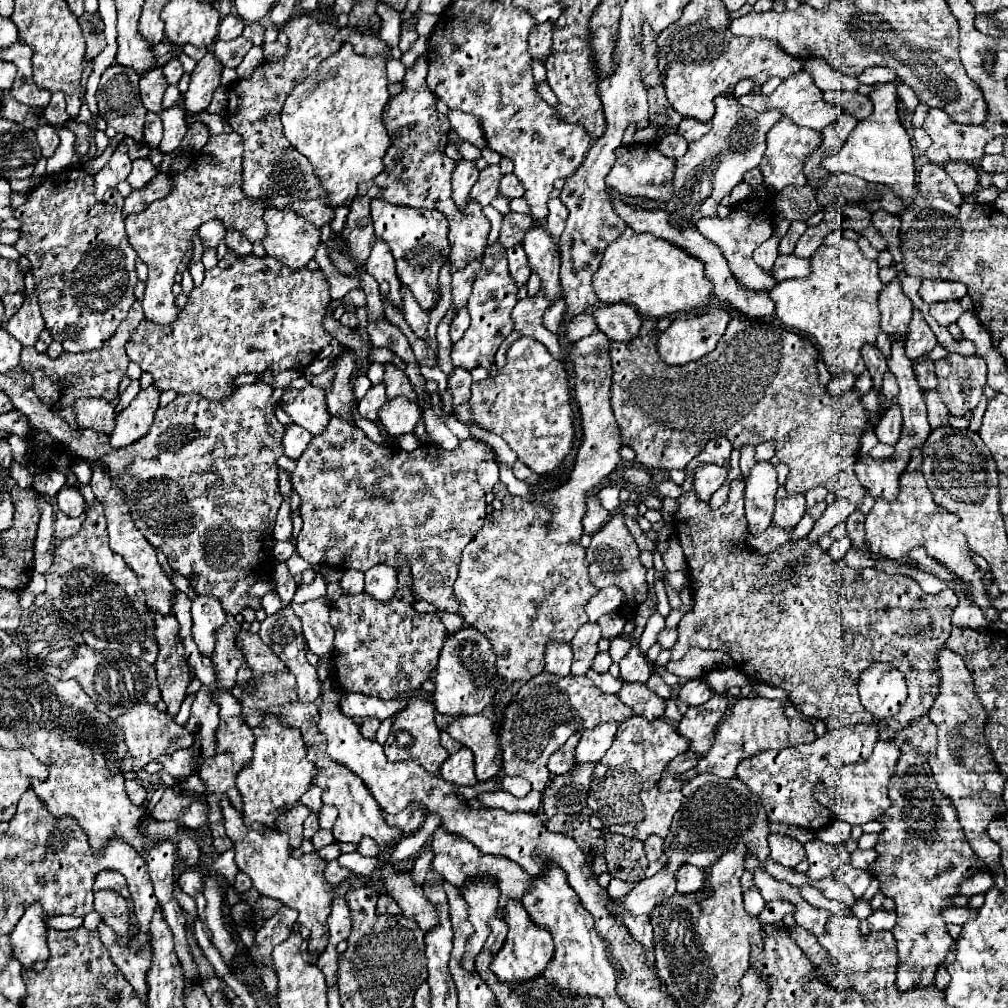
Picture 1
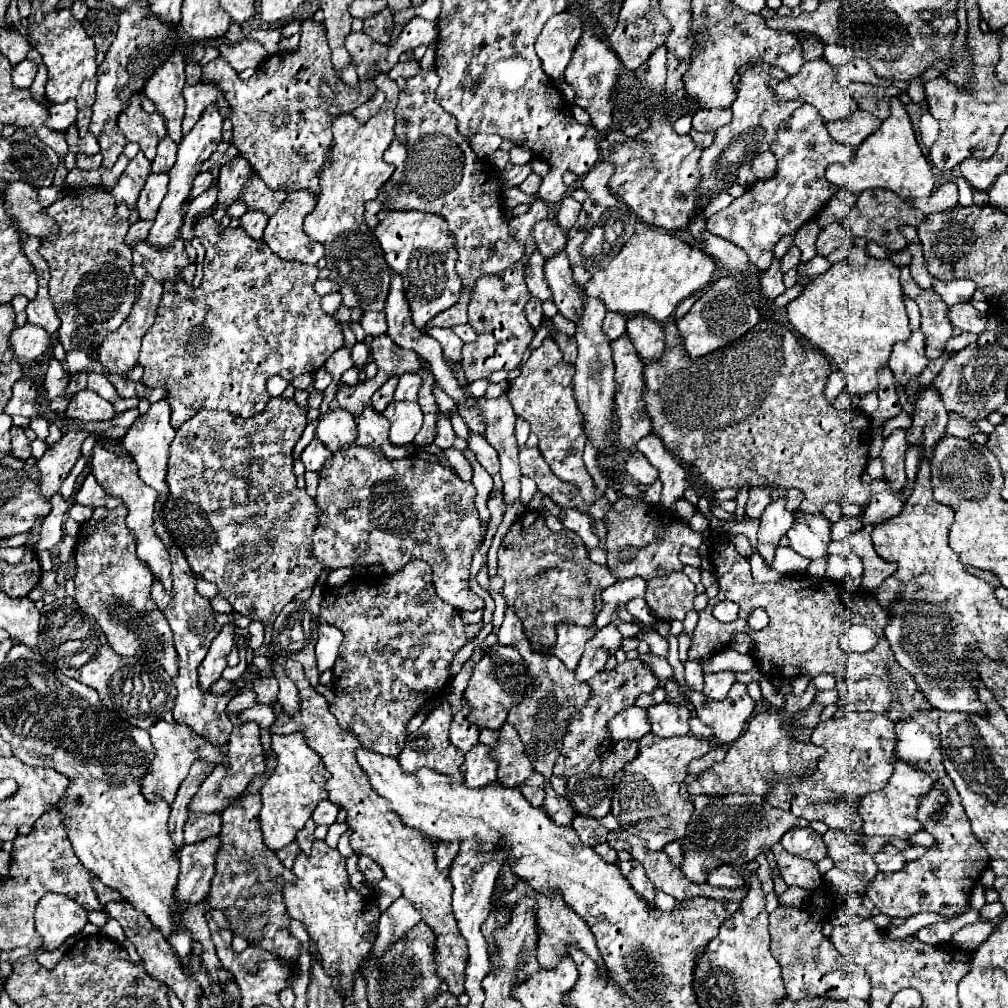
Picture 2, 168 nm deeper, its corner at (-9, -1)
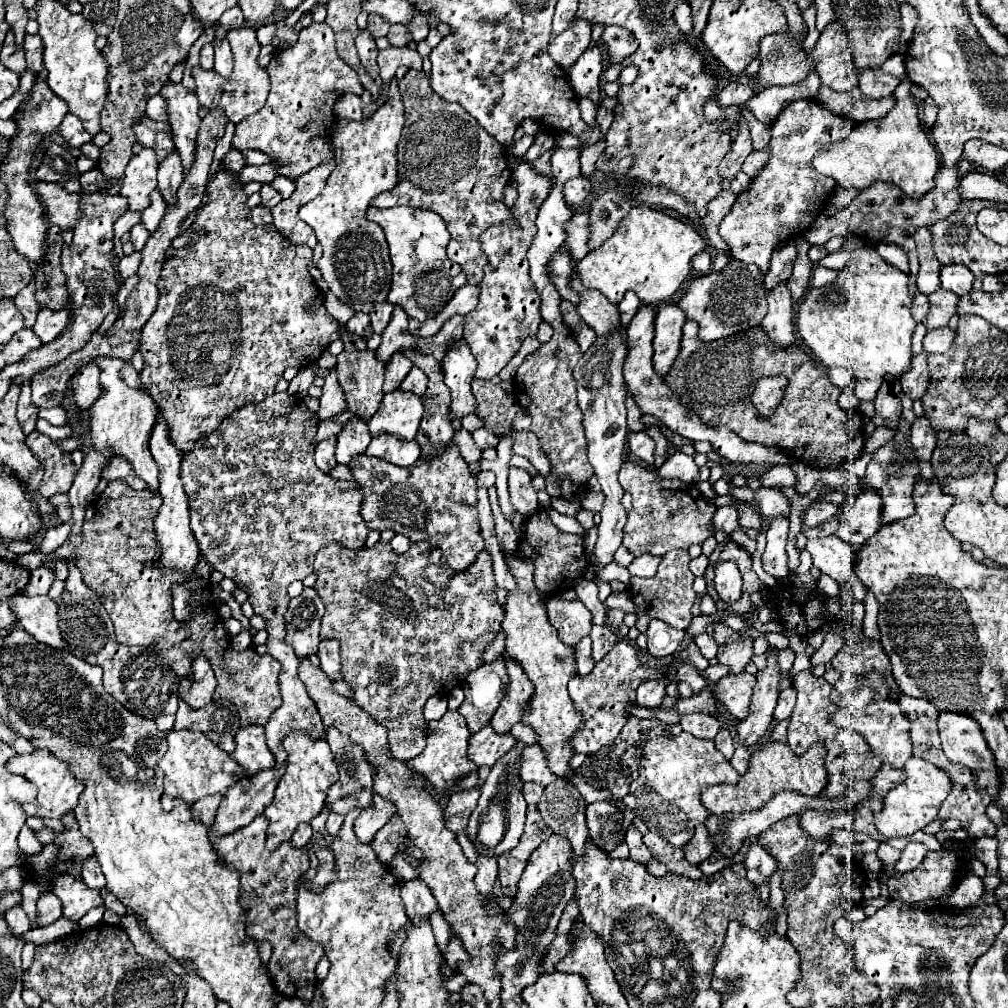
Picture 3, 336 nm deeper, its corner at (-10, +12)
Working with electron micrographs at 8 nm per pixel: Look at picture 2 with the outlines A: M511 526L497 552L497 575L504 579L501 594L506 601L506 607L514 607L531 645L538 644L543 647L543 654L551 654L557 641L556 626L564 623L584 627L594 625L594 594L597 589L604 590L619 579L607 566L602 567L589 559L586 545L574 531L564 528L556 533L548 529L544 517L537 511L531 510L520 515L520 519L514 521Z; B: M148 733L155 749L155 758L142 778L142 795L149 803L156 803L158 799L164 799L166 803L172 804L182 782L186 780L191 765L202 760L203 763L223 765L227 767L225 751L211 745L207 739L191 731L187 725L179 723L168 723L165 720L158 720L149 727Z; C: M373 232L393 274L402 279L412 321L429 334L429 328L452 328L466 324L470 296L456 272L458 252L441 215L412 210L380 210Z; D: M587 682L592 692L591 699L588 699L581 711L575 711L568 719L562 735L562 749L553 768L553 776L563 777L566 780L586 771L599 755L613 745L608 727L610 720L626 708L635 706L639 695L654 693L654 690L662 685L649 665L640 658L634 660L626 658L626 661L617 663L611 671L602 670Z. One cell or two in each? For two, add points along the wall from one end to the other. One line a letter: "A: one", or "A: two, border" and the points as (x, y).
A: one
B: one
C: two, border (464, 289), (451, 306), (436, 314), (423, 329)
D: one

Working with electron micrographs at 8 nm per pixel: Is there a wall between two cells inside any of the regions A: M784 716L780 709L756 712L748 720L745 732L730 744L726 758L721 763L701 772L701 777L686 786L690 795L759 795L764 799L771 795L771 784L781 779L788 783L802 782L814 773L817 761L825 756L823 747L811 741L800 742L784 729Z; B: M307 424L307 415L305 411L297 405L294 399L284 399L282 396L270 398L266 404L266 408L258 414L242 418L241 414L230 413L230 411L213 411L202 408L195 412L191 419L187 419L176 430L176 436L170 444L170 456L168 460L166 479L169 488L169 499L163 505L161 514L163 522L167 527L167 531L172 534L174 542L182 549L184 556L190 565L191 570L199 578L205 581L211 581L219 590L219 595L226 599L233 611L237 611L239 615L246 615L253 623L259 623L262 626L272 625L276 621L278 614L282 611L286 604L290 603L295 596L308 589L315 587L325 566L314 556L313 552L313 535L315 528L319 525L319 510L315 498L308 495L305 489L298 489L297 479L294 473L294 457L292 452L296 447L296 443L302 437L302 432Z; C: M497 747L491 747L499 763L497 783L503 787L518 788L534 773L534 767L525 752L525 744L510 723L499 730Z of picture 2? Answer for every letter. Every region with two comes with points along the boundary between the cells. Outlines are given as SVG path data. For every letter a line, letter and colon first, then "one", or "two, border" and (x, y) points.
A: one
B: one
C: one

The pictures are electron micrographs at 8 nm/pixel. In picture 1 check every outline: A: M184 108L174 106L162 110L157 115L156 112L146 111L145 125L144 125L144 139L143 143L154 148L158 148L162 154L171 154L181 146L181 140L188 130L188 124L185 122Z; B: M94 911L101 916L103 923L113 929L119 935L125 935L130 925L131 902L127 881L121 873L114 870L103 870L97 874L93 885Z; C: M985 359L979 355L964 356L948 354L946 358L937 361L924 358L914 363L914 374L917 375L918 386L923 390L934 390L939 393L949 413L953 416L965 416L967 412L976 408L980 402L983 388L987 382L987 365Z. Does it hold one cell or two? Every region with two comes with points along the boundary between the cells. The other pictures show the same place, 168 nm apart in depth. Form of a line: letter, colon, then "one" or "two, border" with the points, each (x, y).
A: two, border (159, 115), (163, 130), (158, 147)
B: two, border (94, 891), (103, 888), (114, 889), (128, 900)
C: two, border (934, 361), (933, 371), (937, 380), (936, 389)

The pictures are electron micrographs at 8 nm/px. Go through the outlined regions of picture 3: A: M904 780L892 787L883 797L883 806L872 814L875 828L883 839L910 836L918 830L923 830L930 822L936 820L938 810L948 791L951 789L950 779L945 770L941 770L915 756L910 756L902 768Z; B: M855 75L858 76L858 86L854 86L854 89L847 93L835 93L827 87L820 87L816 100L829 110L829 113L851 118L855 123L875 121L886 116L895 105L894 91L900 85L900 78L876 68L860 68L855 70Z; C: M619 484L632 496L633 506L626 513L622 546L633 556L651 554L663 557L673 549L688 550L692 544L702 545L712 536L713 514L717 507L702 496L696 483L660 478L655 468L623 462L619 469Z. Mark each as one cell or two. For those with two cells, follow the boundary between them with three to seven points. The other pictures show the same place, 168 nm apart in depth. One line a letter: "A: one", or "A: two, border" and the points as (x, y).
A: one
B: two, border (858, 86), (865, 95), (874, 99), (893, 95)
C: one

